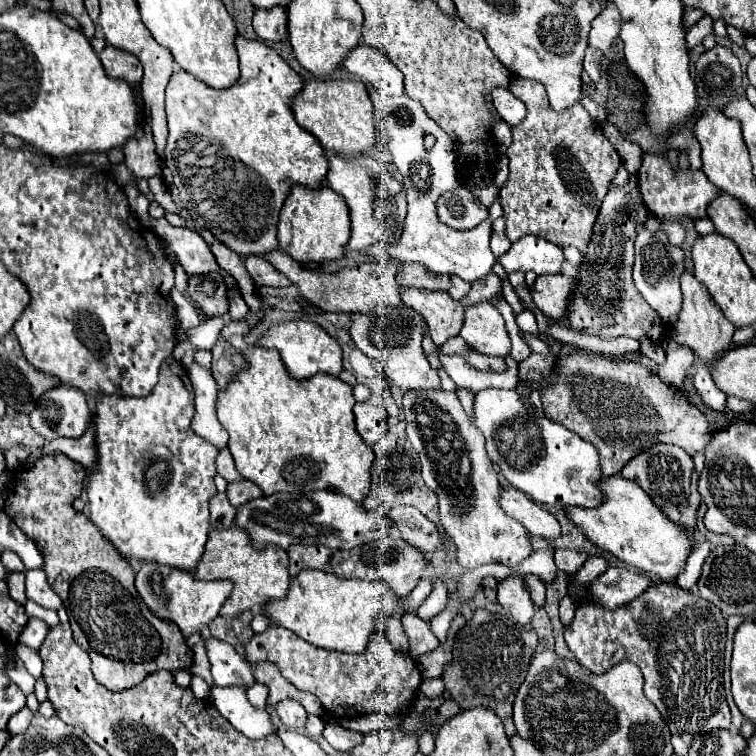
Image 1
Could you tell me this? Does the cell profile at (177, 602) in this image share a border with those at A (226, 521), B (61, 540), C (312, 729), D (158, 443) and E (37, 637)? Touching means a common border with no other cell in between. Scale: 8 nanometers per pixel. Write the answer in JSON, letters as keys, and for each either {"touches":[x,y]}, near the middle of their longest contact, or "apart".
{"A":"apart","B":{"touches":[153,612]},"C":"apart","D":{"touches":[167,564]},"E":"apart"}

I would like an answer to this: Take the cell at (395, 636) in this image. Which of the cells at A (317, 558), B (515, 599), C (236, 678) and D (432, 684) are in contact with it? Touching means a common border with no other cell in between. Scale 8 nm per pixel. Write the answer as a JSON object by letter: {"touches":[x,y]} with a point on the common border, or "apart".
{"A":"apart","B":"apart","C":"apart","D":"apart"}

